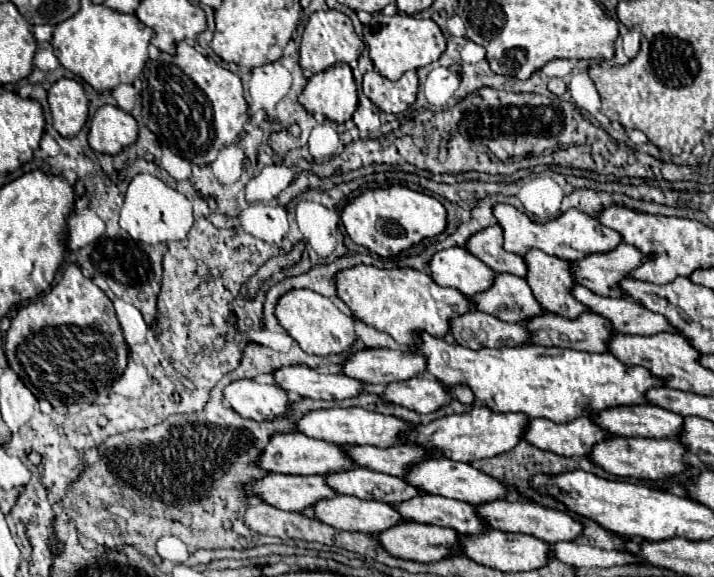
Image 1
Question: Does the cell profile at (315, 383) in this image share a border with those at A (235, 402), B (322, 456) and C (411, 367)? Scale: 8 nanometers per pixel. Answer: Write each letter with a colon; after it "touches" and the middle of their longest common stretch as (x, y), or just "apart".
A: touches (280, 387)
B: apart
C: touches (352, 377)

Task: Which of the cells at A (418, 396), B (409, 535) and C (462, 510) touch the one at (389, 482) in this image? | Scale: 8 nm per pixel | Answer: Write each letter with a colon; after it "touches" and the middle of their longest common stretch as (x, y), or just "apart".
A: apart
B: apart
C: touches (405, 499)

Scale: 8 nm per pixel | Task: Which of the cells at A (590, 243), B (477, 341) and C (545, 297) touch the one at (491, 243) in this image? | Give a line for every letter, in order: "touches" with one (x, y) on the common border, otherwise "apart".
A: touches (503, 241)
B: apart
C: touches (525, 266)

